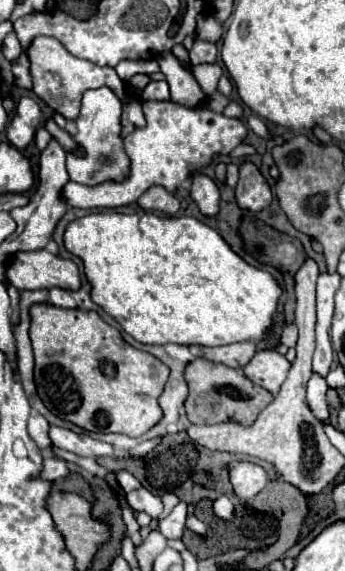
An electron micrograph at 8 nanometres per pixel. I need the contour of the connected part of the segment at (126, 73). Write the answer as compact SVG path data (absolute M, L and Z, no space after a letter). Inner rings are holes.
M149 59L149 61L121 61L117 67L115 67L117 75L127 83L135 73L156 73L160 71L159 64L155 59Z

